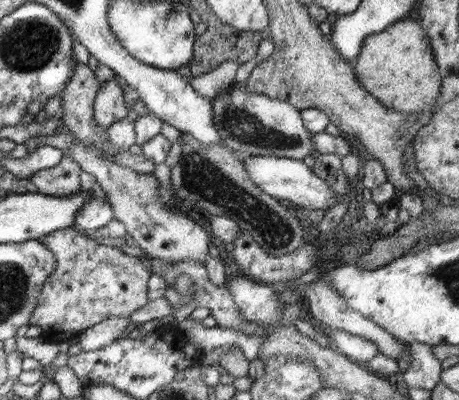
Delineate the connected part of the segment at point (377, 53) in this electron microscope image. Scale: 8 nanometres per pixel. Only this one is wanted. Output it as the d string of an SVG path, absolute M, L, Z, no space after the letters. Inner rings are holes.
M398 20L385 31L369 35L361 54L353 60L354 75L387 108L407 114L419 114L437 104L441 74L435 64L434 50L421 23L415 20Z

